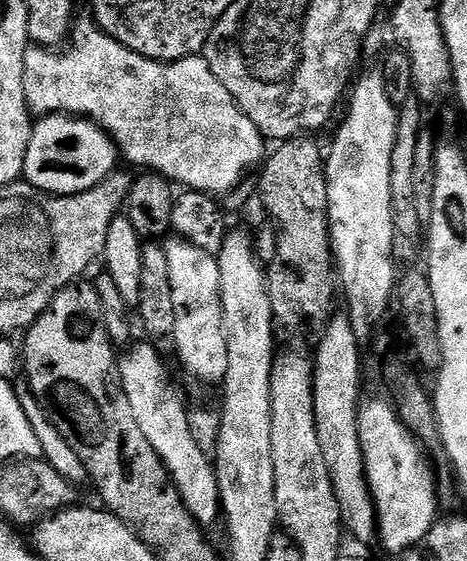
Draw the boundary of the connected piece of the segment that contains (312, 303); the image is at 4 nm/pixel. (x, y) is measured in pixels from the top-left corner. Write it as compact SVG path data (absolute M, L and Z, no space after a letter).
M299 136L296 138L285 139L281 143L282 146L274 155L271 153L265 159L264 165L261 167L262 179L258 182L258 190L262 193L262 202L266 205L266 210L270 213L270 218L274 221L274 226L278 229L278 239L274 242L274 259L268 262L268 273L266 275L266 292L270 296L272 304L272 312L274 313L274 321L279 327L282 326L286 330L294 330L297 326L302 326L305 322L325 323L331 317L330 296L332 294L332 247L330 244L330 217L328 216L328 184L326 183L326 167L324 165L324 150L318 147L318 142L314 136Z

